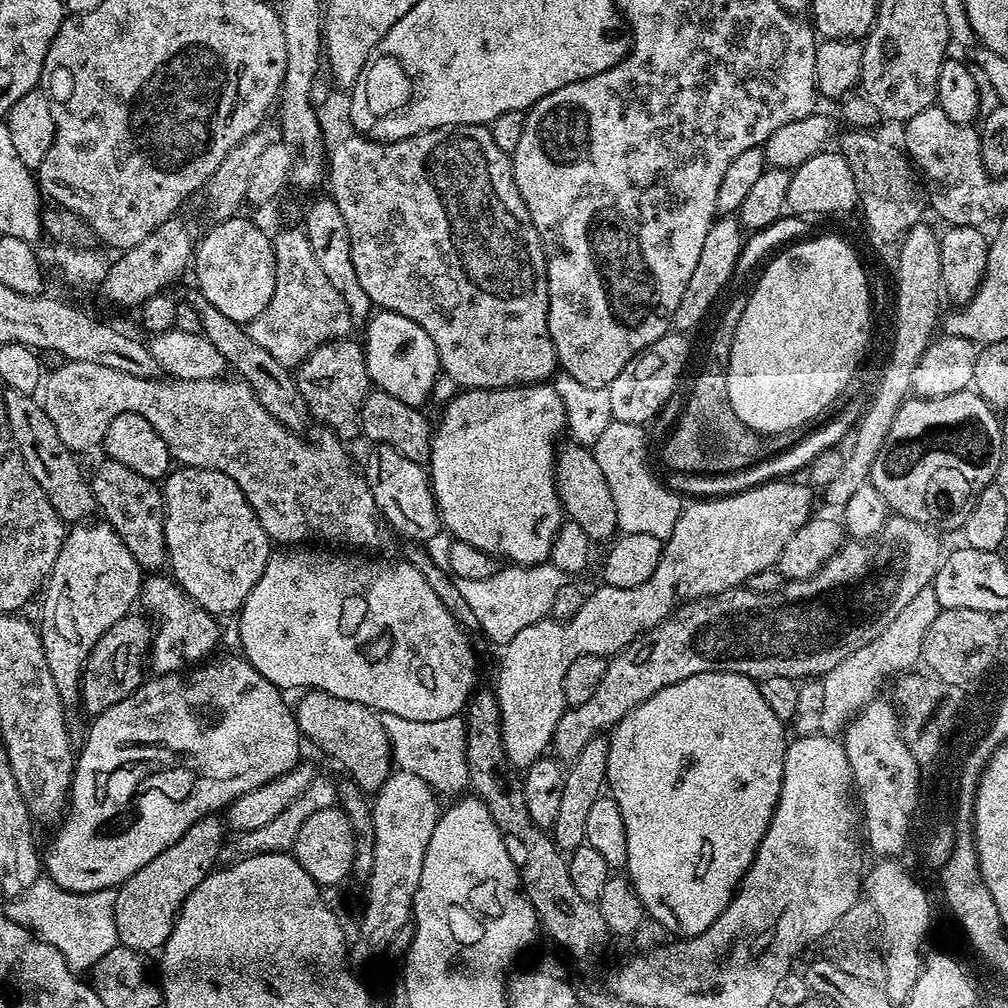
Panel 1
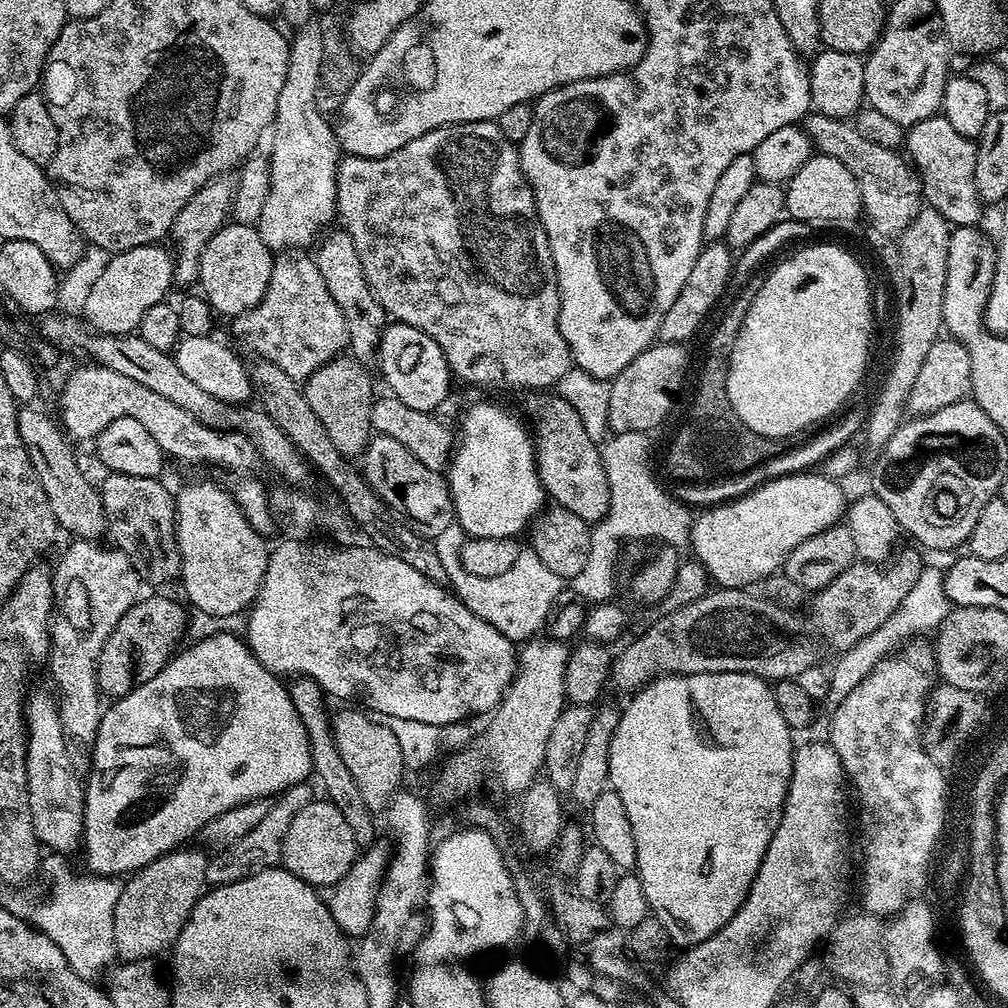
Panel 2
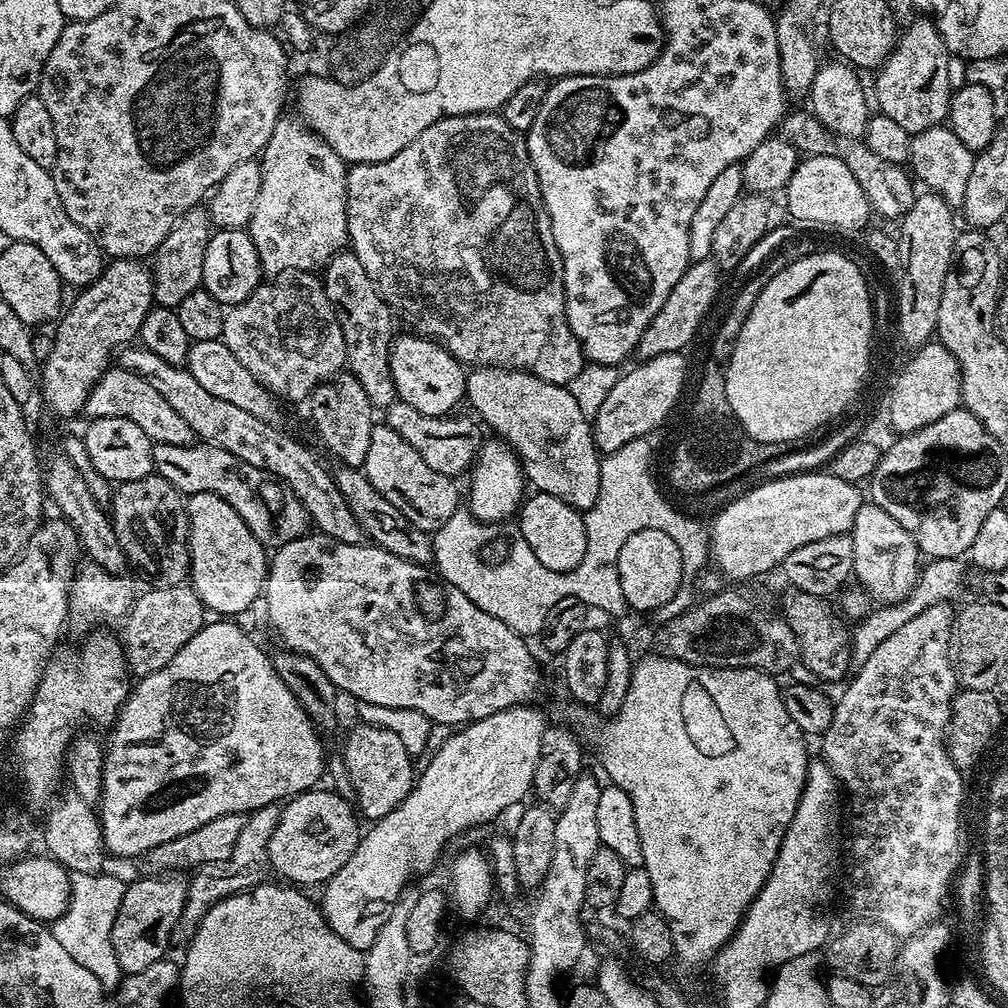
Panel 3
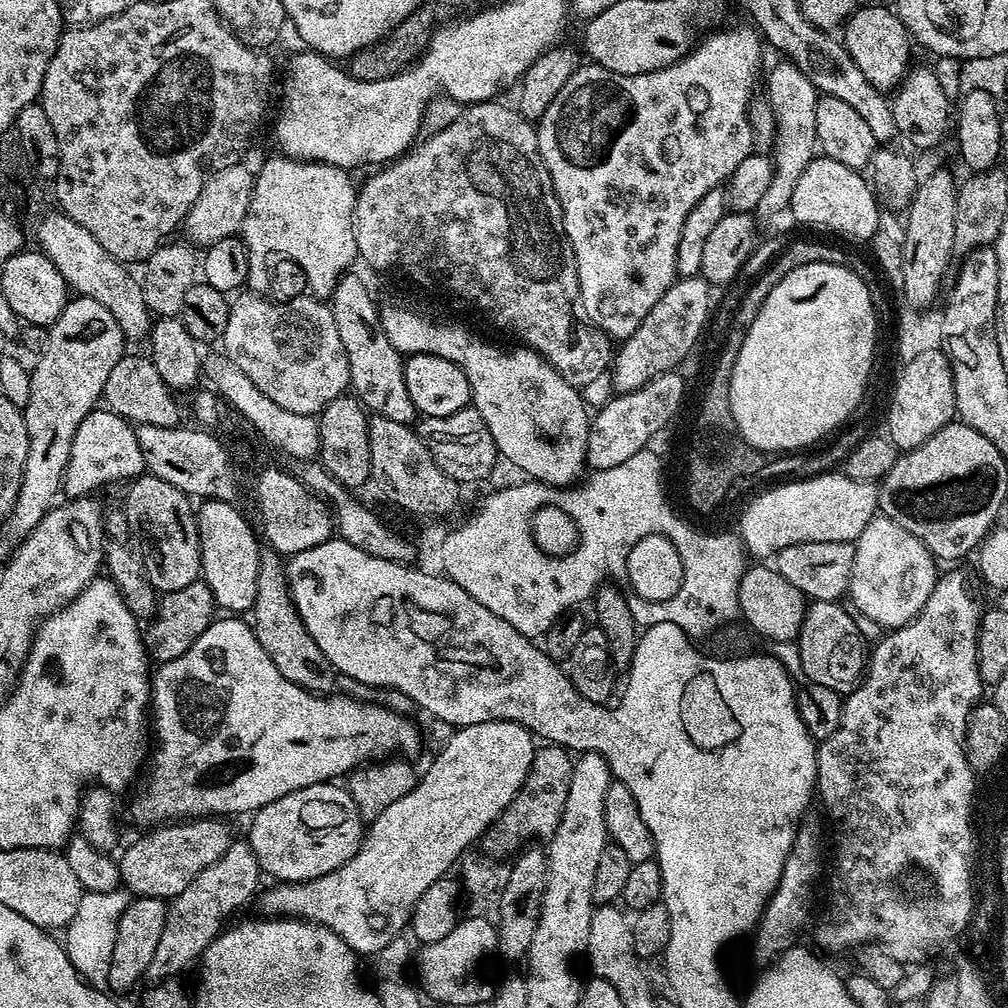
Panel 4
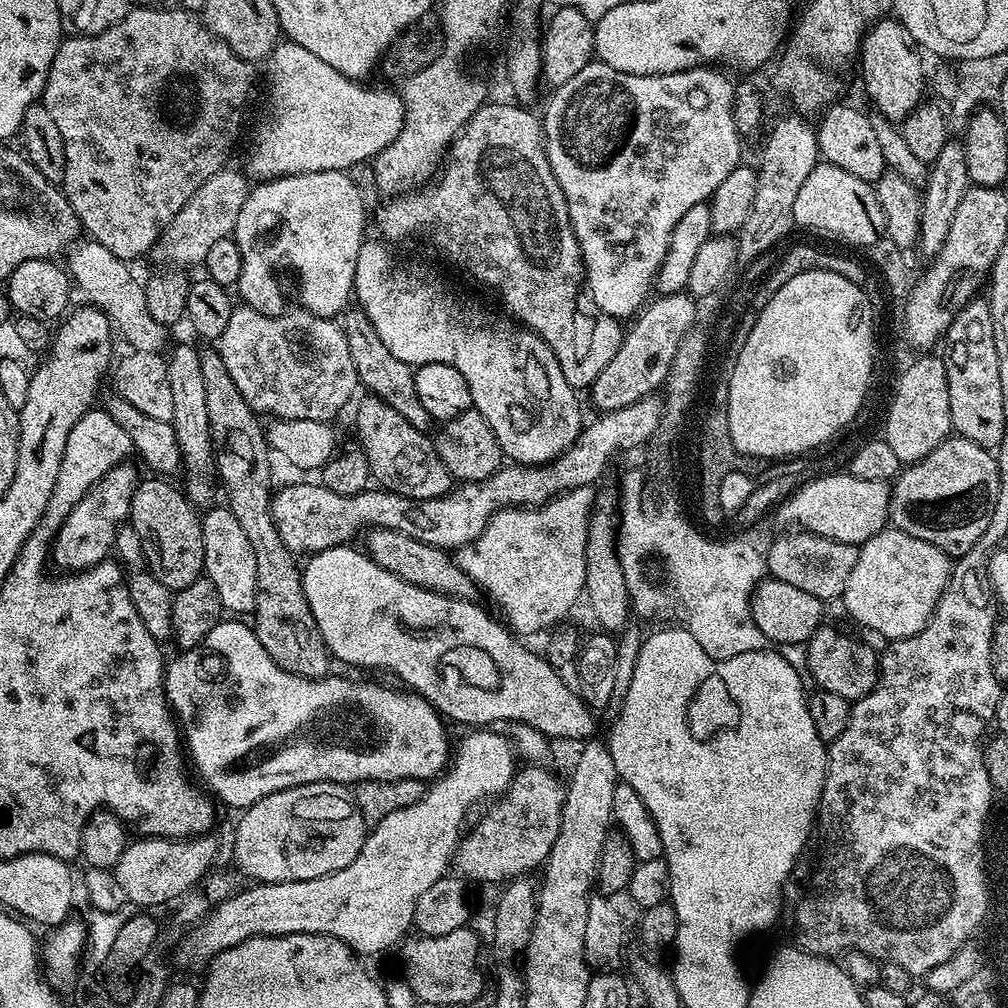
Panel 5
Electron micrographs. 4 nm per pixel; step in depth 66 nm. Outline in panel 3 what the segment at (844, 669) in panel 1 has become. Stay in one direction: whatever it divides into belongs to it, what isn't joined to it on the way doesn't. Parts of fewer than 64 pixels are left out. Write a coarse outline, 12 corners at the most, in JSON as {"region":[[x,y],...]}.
{"region":[[965,557],[931,559],[901,603],[877,607],[853,629],[861,664],[911,618],[970,596]]}

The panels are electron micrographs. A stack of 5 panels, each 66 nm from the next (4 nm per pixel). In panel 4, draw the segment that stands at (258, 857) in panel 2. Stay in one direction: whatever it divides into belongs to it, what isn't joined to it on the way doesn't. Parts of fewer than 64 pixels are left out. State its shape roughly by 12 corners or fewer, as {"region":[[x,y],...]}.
{"region":[[233,839],[168,904],[143,979],[176,978],[261,887],[247,839]]}

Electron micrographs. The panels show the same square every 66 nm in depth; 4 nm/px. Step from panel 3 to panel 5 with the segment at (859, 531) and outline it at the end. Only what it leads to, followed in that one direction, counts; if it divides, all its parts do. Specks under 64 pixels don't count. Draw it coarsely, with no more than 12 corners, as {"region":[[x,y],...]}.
{"region":[[891,526],[859,545],[845,610],[888,642],[921,632],[953,566]]}

